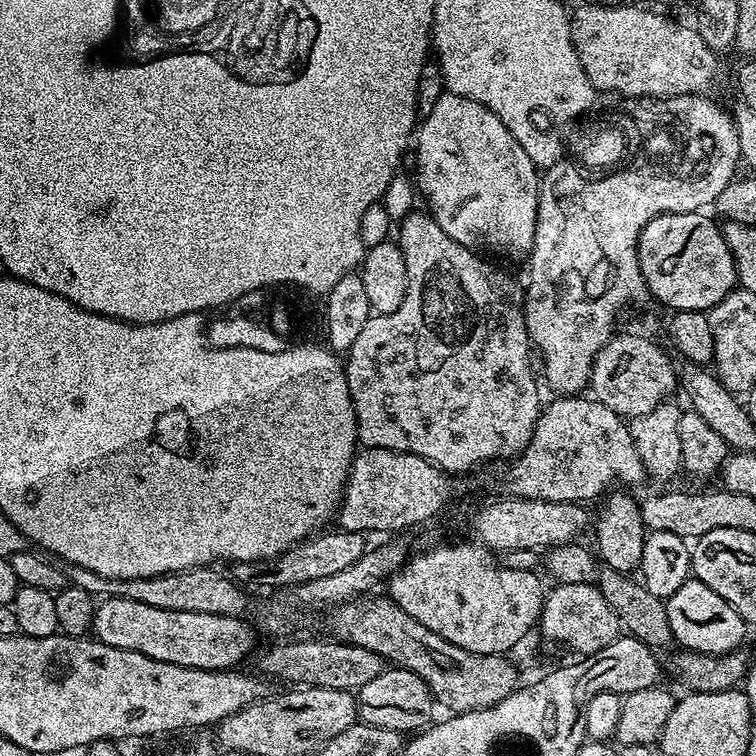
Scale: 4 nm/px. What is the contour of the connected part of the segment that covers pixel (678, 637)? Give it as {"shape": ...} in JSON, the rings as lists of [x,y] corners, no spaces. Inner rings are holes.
{"shape":[[[690,578],[666,601],[672,639],[681,649],[689,652],[701,652],[711,656],[724,656],[728,652],[737,651],[744,640],[746,625],[738,610],[714,594],[710,586]]]}

